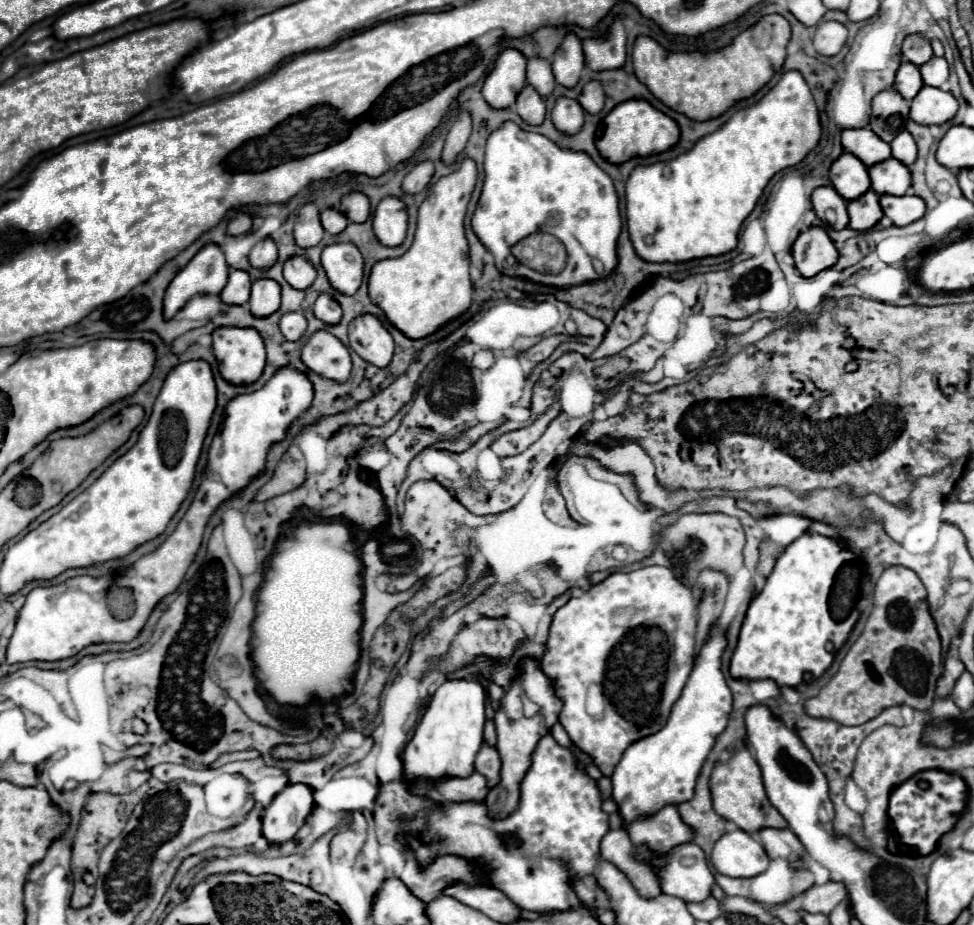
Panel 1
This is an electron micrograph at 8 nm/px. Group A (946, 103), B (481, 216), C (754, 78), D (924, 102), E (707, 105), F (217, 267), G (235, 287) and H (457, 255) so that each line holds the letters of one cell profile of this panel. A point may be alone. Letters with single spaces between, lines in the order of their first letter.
A D
B
C E
F
G
H

